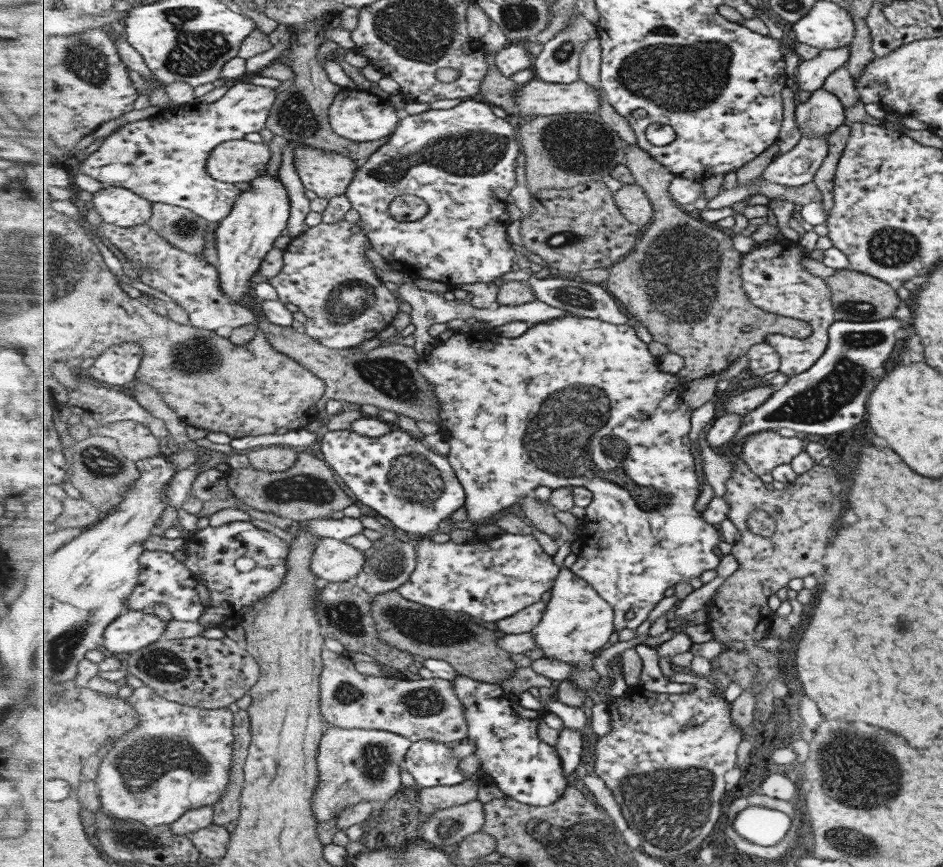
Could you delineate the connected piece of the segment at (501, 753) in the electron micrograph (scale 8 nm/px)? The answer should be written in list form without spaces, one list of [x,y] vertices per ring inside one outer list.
[[[466,675],[452,681],[468,706],[470,732],[467,742],[478,747],[476,757],[482,761],[485,781],[497,785],[507,797],[526,805],[557,805],[574,781],[566,775],[565,760],[557,746],[546,744],[538,734],[543,718],[540,711],[524,708],[518,695],[506,692],[500,683],[479,681]]]

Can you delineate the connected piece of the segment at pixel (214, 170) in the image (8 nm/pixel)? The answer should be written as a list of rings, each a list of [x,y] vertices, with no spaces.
[[[233,140],[220,145],[208,161],[210,174],[214,178],[238,184],[257,180],[267,173],[272,150],[266,143],[250,140]]]

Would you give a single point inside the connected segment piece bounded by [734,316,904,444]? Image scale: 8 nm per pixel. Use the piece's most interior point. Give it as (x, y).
(831, 397)

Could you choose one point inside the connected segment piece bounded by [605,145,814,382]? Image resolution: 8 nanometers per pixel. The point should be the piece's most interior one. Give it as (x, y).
(684, 281)

